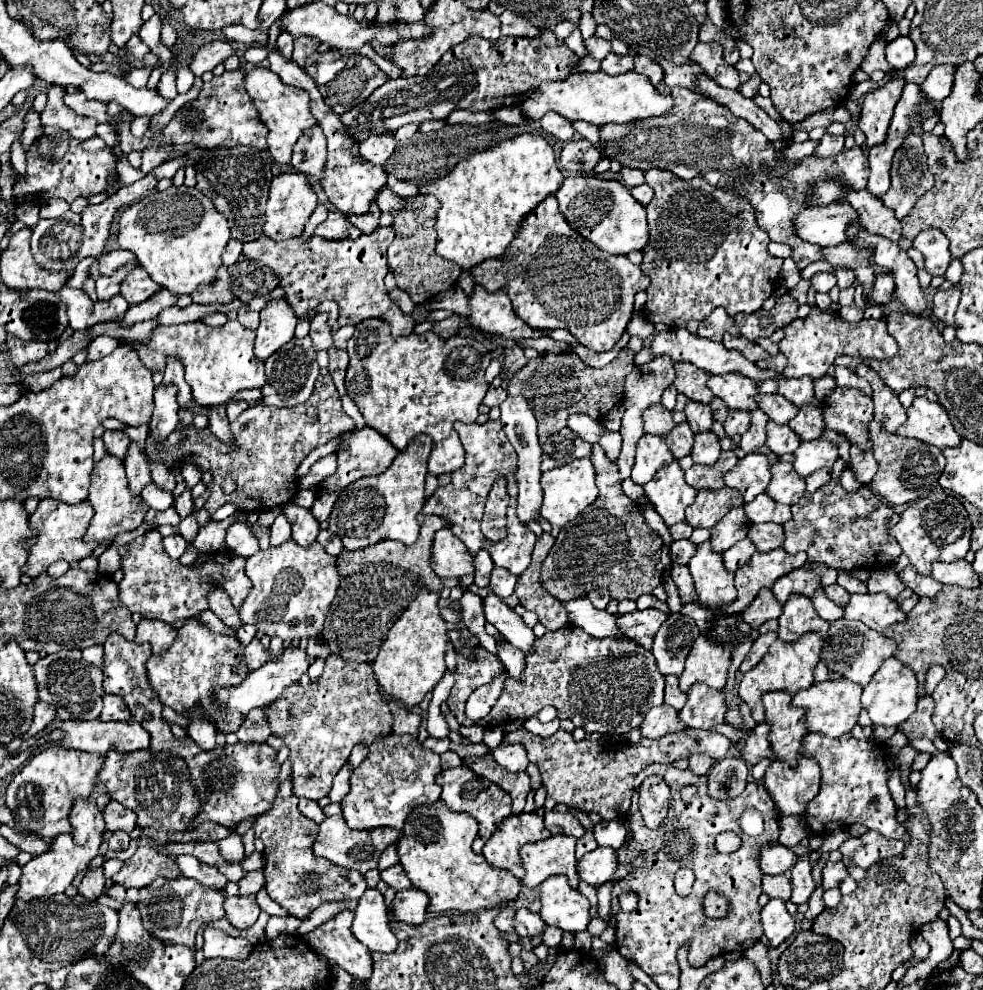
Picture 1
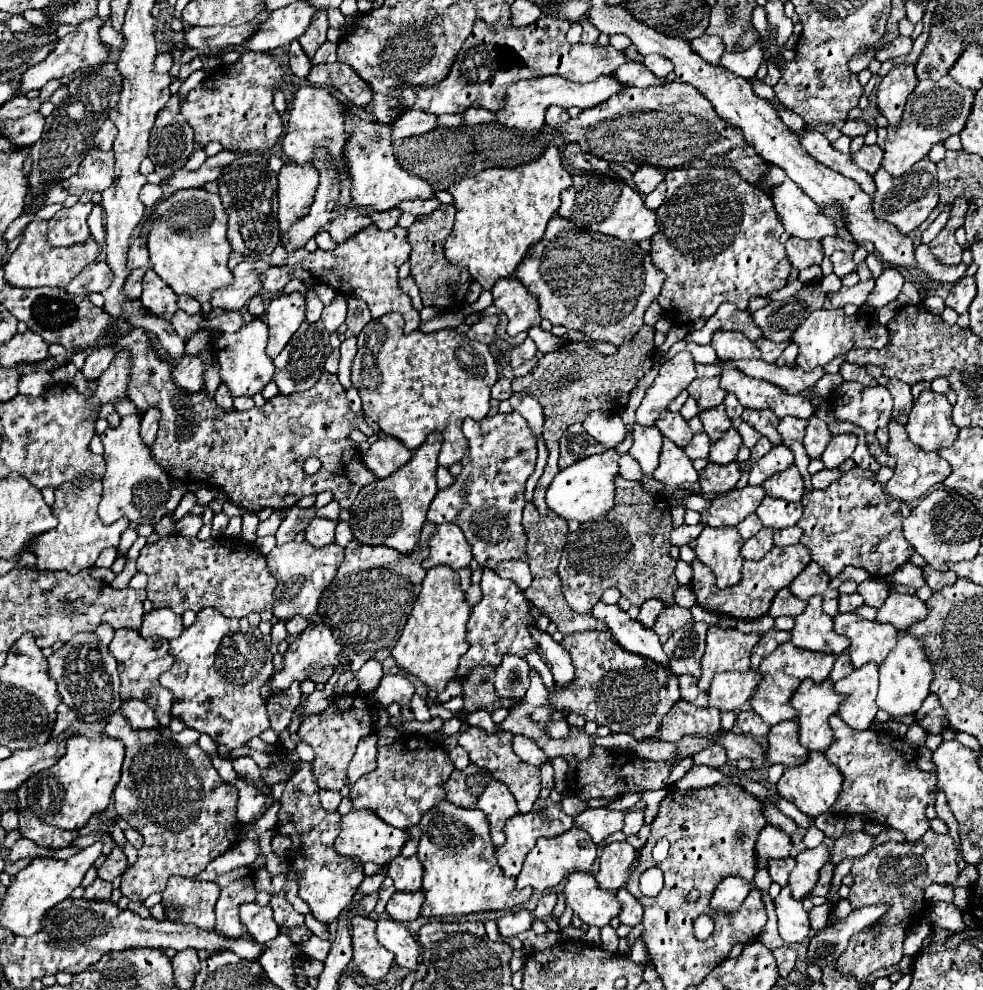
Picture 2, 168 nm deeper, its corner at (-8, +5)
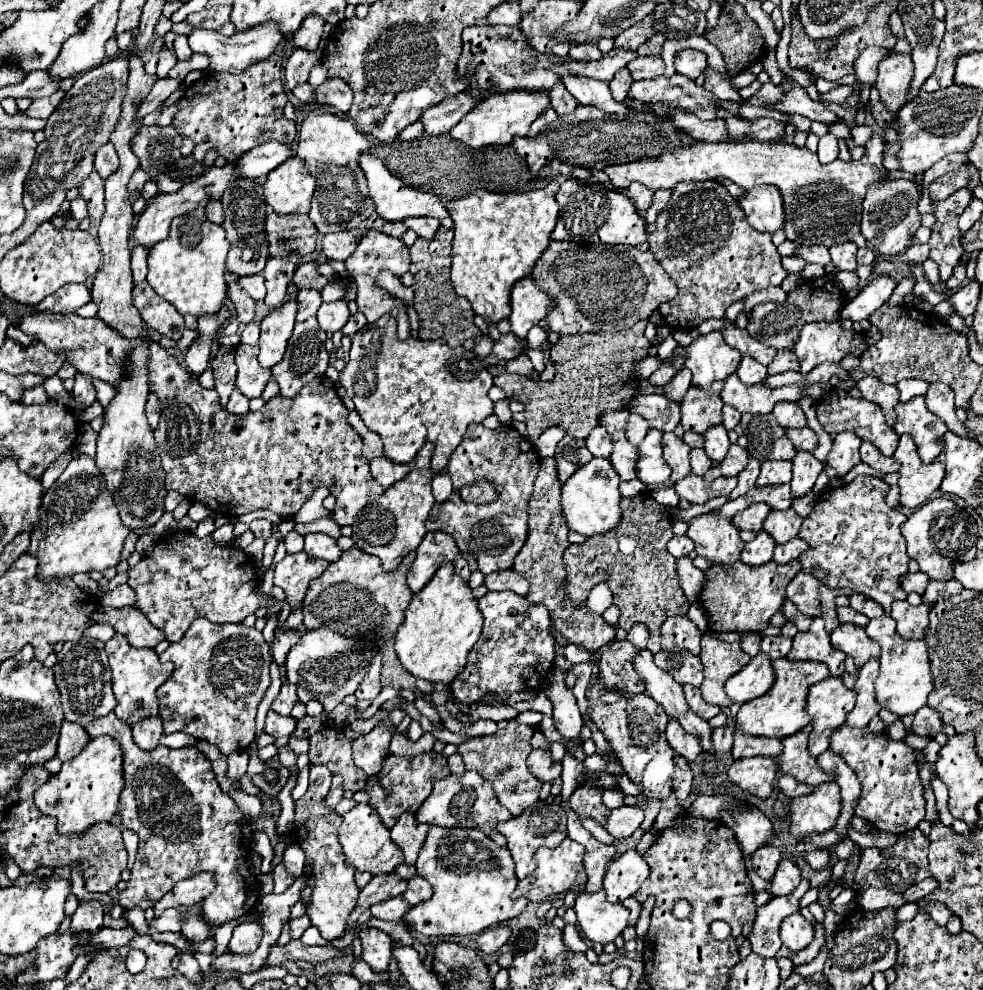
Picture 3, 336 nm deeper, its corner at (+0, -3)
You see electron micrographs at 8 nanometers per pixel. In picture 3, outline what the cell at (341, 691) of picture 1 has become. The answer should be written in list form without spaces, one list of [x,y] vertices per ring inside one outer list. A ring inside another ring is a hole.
[[[325,726],[315,736],[311,736],[309,742],[311,742],[311,750],[309,750],[311,764],[323,764],[333,774],[341,774],[345,780],[343,782],[345,790],[353,790],[353,792],[365,790],[369,776],[355,766],[351,756],[351,742],[339,738],[337,728]]]

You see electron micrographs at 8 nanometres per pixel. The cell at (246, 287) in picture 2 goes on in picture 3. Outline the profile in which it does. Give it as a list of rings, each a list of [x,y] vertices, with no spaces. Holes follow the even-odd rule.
[[[261,274],[241,278],[241,288],[243,288],[253,300],[263,300],[263,298],[265,298],[265,278],[263,278]]]

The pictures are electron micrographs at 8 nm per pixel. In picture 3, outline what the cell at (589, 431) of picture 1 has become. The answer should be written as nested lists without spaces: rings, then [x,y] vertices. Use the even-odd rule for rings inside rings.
[[[603,426],[593,428],[593,432],[587,436],[587,448],[595,458],[609,458],[613,442]]]

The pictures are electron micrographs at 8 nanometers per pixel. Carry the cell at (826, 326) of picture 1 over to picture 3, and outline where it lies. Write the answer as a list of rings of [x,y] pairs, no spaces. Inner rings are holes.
[[[815,322],[801,330],[801,336],[793,348],[801,362],[801,374],[811,372],[815,366],[831,360],[839,362],[843,356],[861,356],[867,350],[863,334],[855,330],[843,330],[839,322]]]

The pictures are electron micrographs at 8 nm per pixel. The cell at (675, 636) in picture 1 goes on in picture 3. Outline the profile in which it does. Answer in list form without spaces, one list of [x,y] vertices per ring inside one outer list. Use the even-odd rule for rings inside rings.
[[[659,650],[657,654],[653,654],[653,660],[661,670],[669,672],[675,682],[701,686],[703,664],[699,656],[693,656],[691,652],[685,650],[671,650],[671,652]]]

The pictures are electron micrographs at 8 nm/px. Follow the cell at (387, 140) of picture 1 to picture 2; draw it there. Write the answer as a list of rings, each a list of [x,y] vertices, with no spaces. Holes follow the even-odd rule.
[[[407,110],[403,116],[399,116],[399,120],[395,120],[395,124],[391,124],[391,142],[415,136],[415,134],[423,134],[435,128],[435,114],[427,114],[421,110]]]

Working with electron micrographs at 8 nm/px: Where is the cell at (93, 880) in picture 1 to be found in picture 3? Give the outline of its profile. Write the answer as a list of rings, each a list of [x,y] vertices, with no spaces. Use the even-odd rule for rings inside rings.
[[[83,902],[71,916],[71,932],[95,934],[103,928],[103,908],[99,902]]]

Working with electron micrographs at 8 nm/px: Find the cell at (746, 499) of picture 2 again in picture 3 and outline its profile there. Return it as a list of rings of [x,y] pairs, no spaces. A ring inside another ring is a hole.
[[[753,504],[749,506],[747,510],[739,512],[733,522],[737,528],[741,530],[753,530],[753,532],[759,532],[761,526],[763,526],[763,520],[767,518],[767,512],[771,512],[771,506],[767,504]]]

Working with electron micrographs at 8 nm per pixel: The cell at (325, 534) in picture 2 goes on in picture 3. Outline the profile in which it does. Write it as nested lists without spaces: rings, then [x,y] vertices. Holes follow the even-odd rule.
[[[307,534],[305,552],[313,558],[323,558],[327,562],[335,562],[343,554],[341,548],[337,546],[337,542],[333,538],[329,538],[327,534]]]

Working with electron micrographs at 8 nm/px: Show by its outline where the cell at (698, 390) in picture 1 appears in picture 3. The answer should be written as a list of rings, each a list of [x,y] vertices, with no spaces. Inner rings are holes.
[[[720,383],[713,384],[709,390],[697,386],[689,388],[689,392],[681,402],[681,426],[685,428],[685,432],[701,434],[723,422],[721,390]]]

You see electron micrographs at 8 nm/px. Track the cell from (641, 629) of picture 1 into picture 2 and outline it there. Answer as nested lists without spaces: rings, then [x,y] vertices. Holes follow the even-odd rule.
[[[675,604],[675,606],[667,606],[667,608],[661,610],[653,630],[659,636],[659,640],[665,644],[667,638],[671,636],[671,632],[685,626],[687,622],[691,622],[691,612],[687,608],[681,608],[681,606]]]

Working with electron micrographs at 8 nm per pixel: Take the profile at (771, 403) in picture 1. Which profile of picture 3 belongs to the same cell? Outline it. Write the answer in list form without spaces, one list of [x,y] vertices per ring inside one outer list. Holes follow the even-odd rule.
[[[777,402],[773,408],[773,416],[783,428],[803,428],[805,422],[805,412],[799,408],[799,404],[793,402]]]

